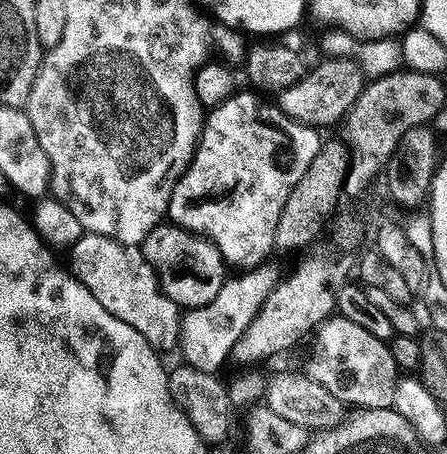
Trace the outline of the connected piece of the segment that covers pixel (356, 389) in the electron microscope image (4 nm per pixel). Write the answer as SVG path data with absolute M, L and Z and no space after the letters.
M335 313L316 329L318 348L307 361L304 373L351 408L384 409L394 406L394 390L400 378L387 340L377 339L355 322Z

